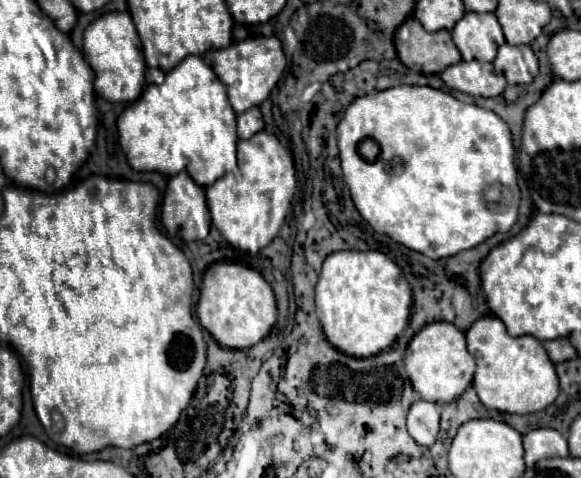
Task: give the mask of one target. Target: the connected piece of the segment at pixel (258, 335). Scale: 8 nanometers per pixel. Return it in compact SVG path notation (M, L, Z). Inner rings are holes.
M213 263L203 277L197 303L199 323L225 349L249 349L263 341L277 321L275 295L263 275L239 263Z

